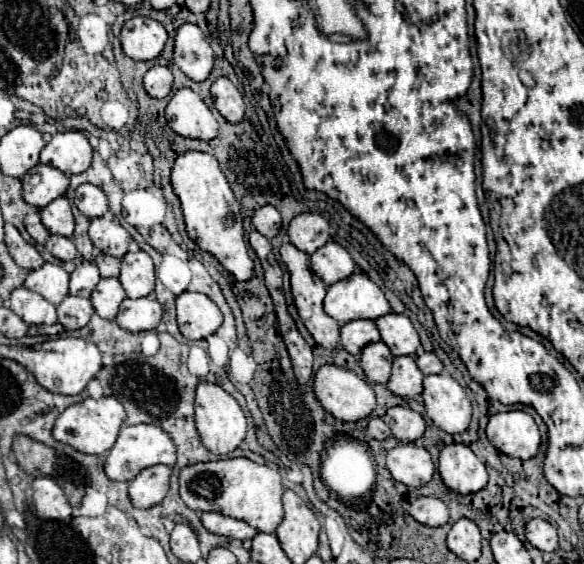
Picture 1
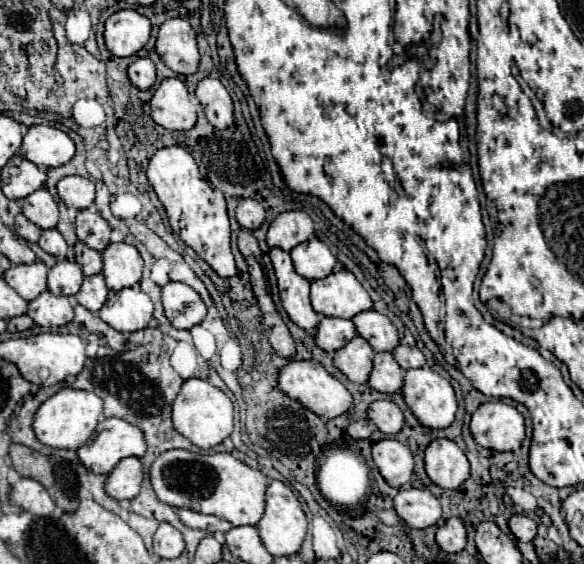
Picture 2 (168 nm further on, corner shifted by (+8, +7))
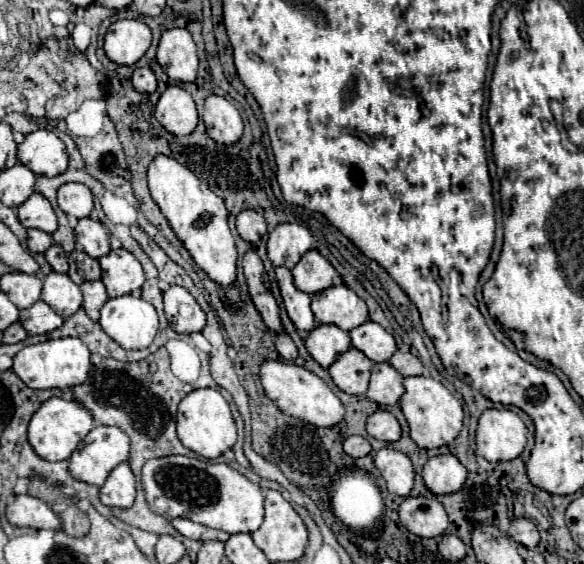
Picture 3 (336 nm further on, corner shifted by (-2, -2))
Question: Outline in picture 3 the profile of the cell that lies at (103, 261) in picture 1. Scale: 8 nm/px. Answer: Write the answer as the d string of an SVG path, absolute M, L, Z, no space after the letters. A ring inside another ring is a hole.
M74 249L68 255L68 263L70 263L68 277L74 283L80 285L82 281L96 281L96 279L100 279L100 265L98 265L98 261L92 259L90 255L86 255L82 249Z

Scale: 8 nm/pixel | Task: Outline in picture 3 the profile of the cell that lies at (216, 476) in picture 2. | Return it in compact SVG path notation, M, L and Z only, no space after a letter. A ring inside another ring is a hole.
M168 455L150 459L142 467L142 489L148 507L162 517L186 517L194 523L226 533L252 533L264 519L262 489L226 463Z

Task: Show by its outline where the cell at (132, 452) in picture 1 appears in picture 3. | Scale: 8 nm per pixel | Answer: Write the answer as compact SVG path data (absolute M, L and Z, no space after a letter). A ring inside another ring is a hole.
M98 425L68 457L68 471L76 481L102 487L112 467L128 459L128 451L130 439L124 431L118 427Z

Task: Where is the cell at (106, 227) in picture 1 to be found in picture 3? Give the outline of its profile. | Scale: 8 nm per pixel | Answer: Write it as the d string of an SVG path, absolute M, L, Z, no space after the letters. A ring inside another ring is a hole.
M90 217L80 219L74 227L74 235L76 235L76 243L94 259L108 255L110 251L110 233L106 229L104 223L94 221Z

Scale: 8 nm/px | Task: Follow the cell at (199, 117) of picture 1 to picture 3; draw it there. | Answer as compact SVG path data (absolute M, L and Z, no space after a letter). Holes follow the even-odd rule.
M178 85L168 87L160 95L154 109L154 117L172 135L190 135L198 125L194 99L188 91L180 89Z

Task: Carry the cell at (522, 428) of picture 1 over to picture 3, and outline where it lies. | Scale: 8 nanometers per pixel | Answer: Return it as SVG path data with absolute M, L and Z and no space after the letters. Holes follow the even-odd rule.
M486 409L476 429L476 453L488 461L516 459L526 447L526 425L508 409Z

